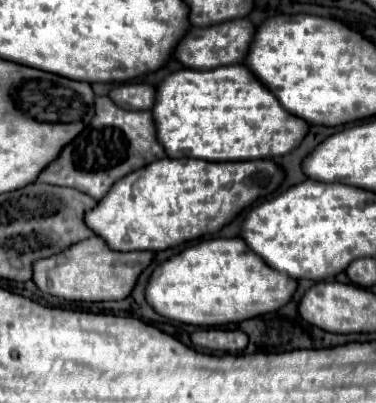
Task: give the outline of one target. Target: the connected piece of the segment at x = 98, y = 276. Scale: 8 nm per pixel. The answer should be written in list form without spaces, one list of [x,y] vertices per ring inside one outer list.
[[[93,236],[77,246],[71,246],[65,254],[55,254],[53,258],[43,258],[37,262],[33,280],[43,292],[65,300],[125,300],[133,292],[141,272],[151,264],[153,256],[153,252],[117,252],[115,262],[115,250],[111,250],[103,238]]]

